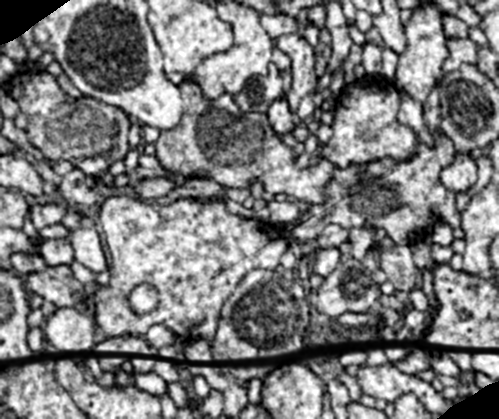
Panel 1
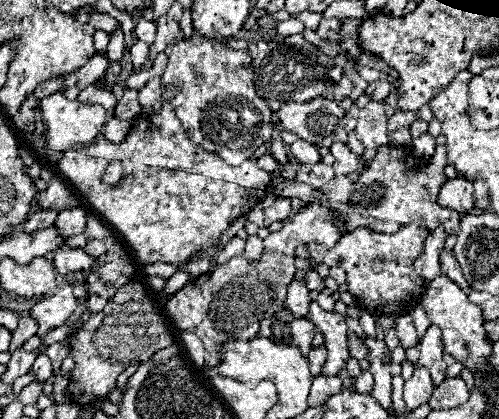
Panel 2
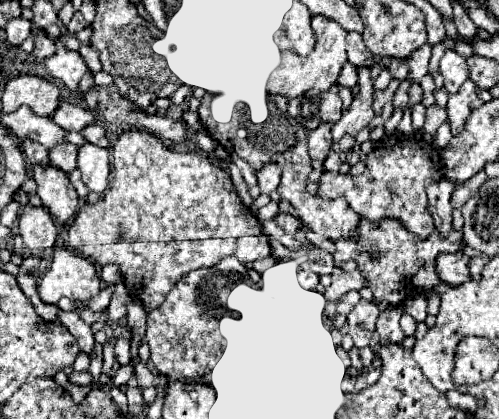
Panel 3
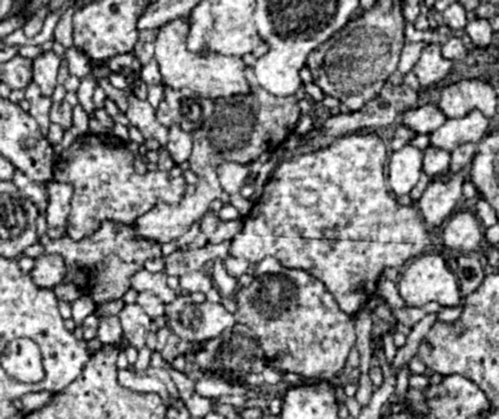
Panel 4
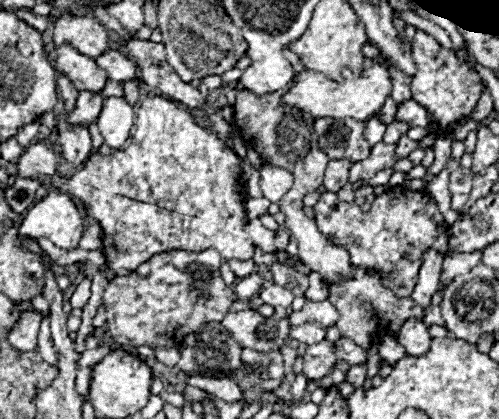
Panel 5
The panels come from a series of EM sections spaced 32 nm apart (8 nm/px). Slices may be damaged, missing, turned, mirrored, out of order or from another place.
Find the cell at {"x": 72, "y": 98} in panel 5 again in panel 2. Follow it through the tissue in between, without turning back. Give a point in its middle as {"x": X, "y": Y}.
{"x": 42, "y": 217}

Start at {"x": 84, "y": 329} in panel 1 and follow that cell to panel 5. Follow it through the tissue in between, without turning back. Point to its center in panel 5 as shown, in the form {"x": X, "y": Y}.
{"x": 40, "y": 157}

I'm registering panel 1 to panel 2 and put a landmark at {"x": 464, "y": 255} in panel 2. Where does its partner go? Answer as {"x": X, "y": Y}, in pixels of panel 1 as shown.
{"x": 447, "y": 114}

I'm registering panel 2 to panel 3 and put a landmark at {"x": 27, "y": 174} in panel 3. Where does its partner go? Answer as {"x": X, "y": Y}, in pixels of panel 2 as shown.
{"x": 39, "y": 194}

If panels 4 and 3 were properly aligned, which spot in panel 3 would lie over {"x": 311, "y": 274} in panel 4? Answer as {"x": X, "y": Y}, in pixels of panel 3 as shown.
{"x": 187, "y": 274}

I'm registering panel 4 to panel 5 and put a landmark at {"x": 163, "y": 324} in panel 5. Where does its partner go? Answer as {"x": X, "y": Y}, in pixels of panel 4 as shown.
{"x": 291, "y": 346}

